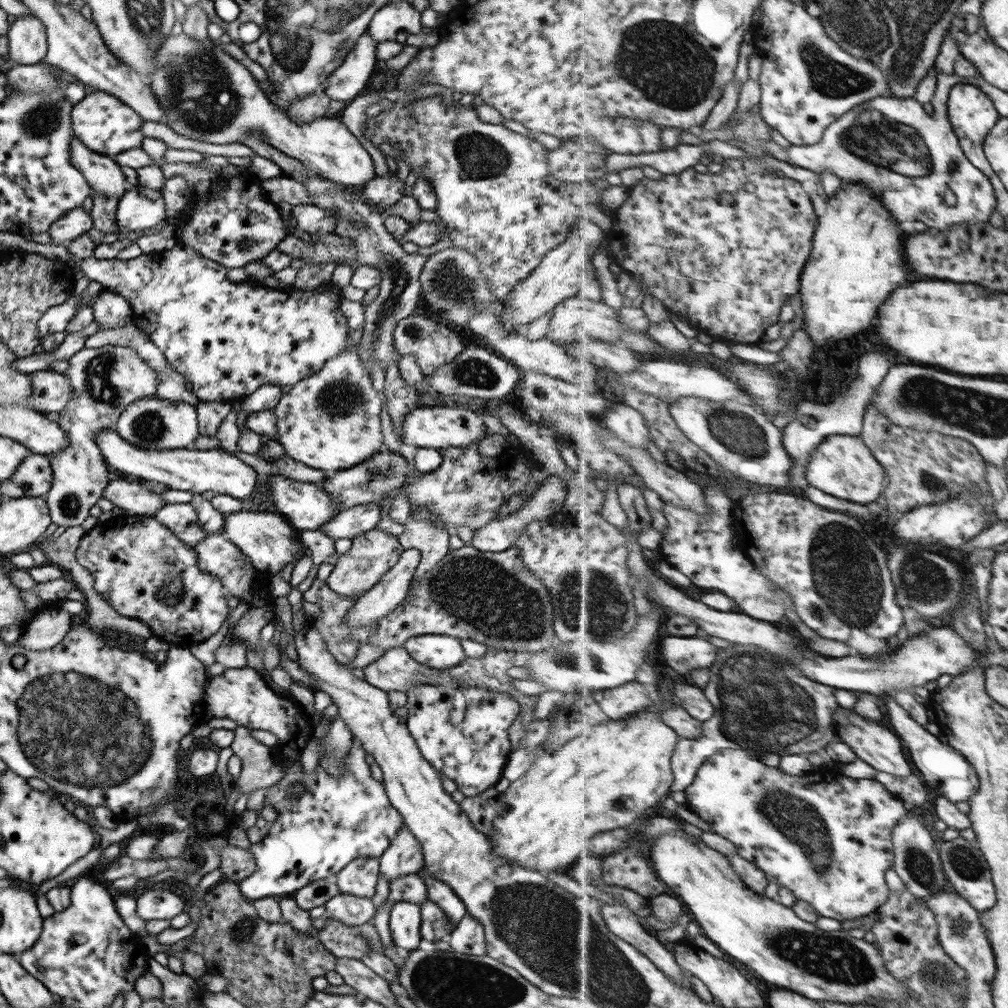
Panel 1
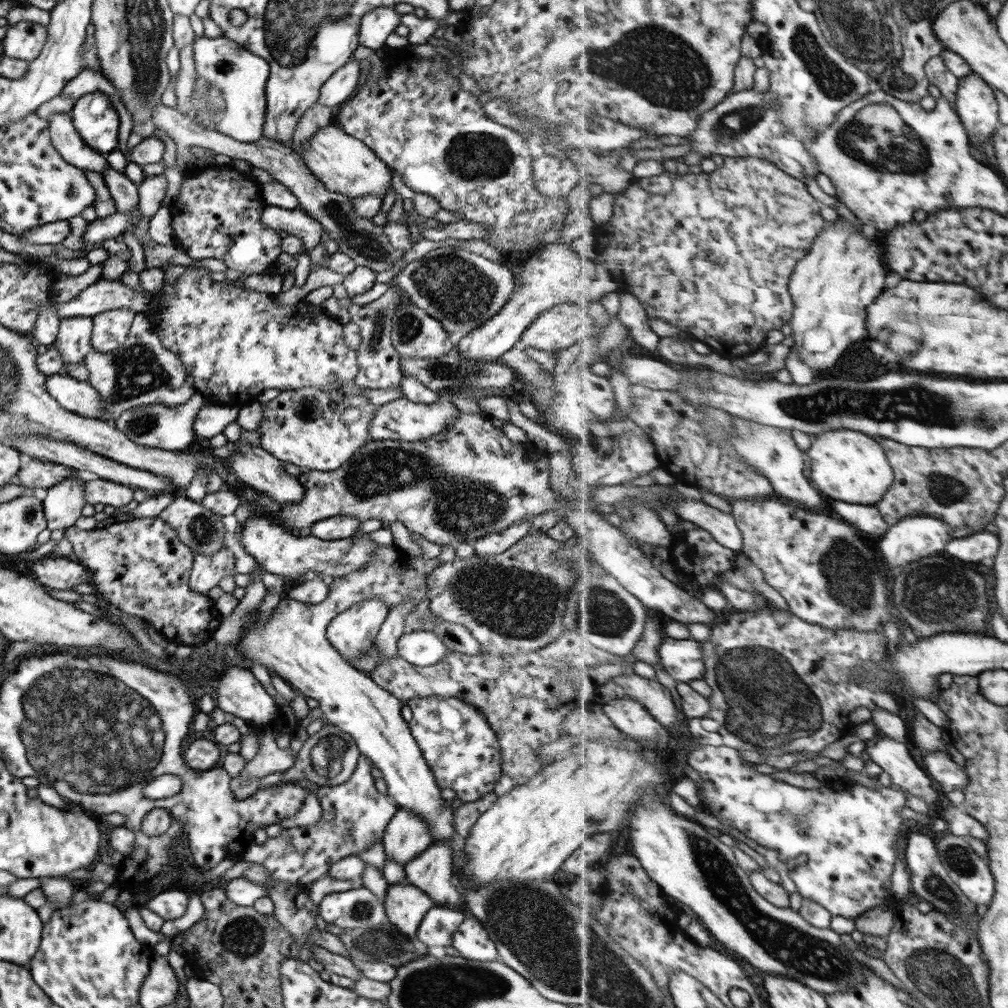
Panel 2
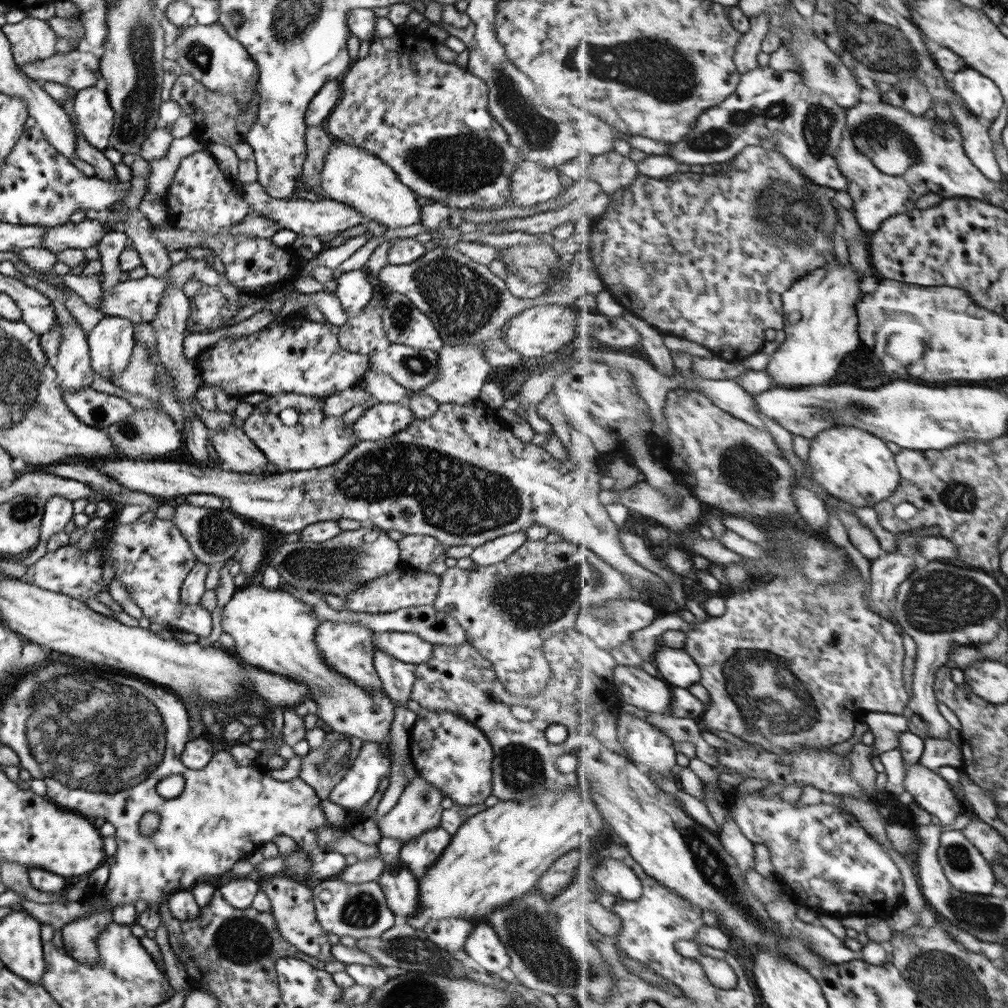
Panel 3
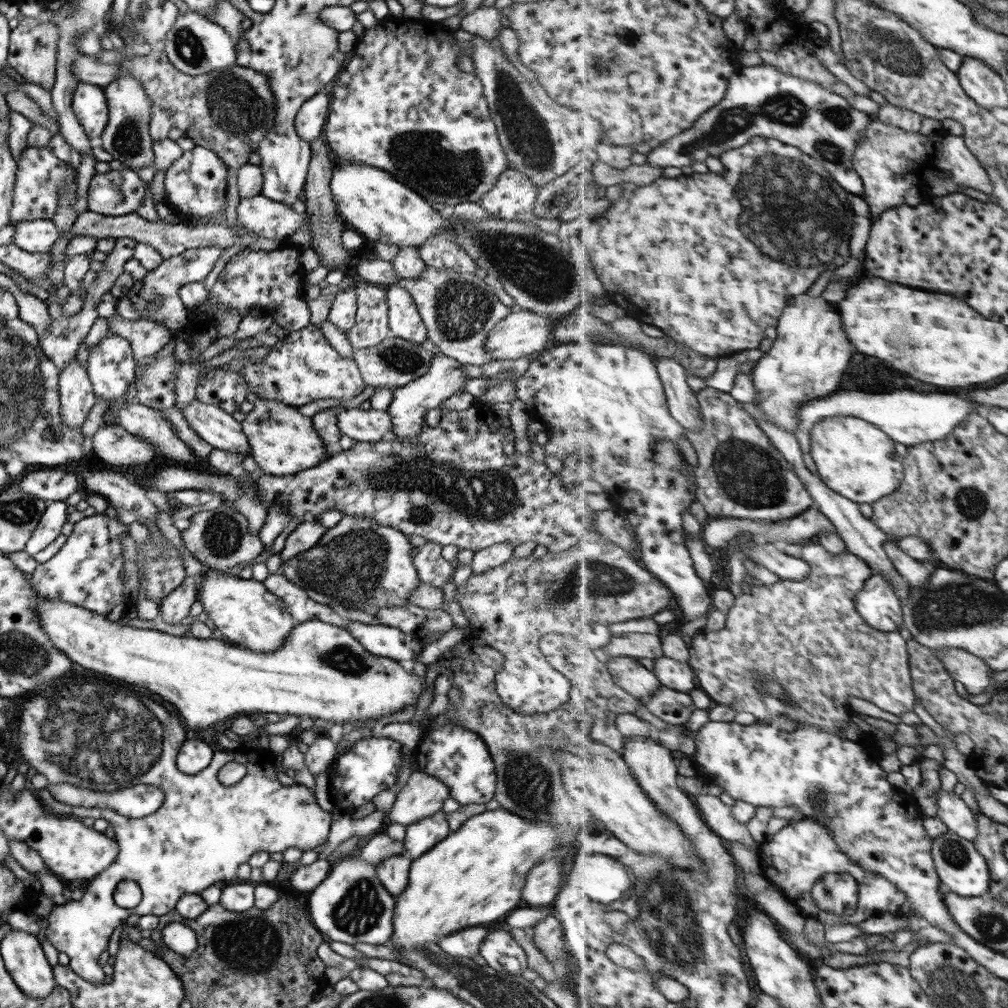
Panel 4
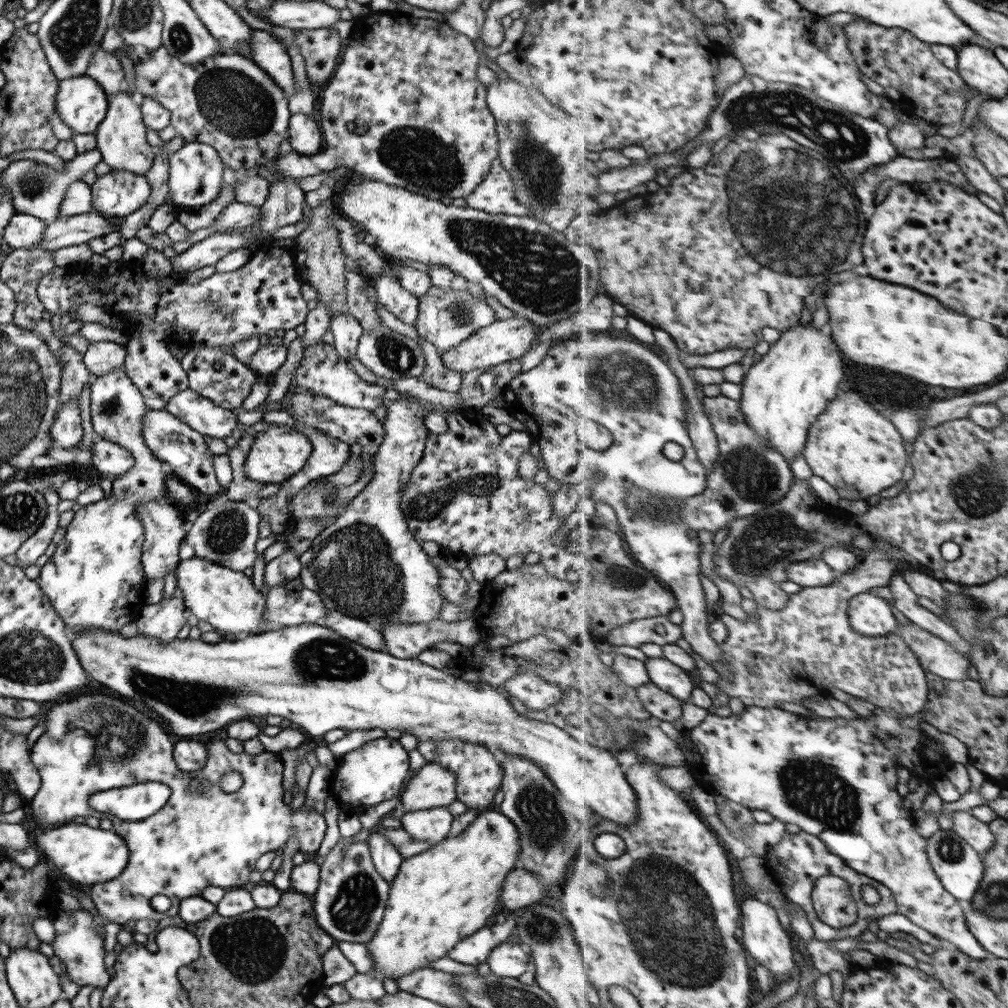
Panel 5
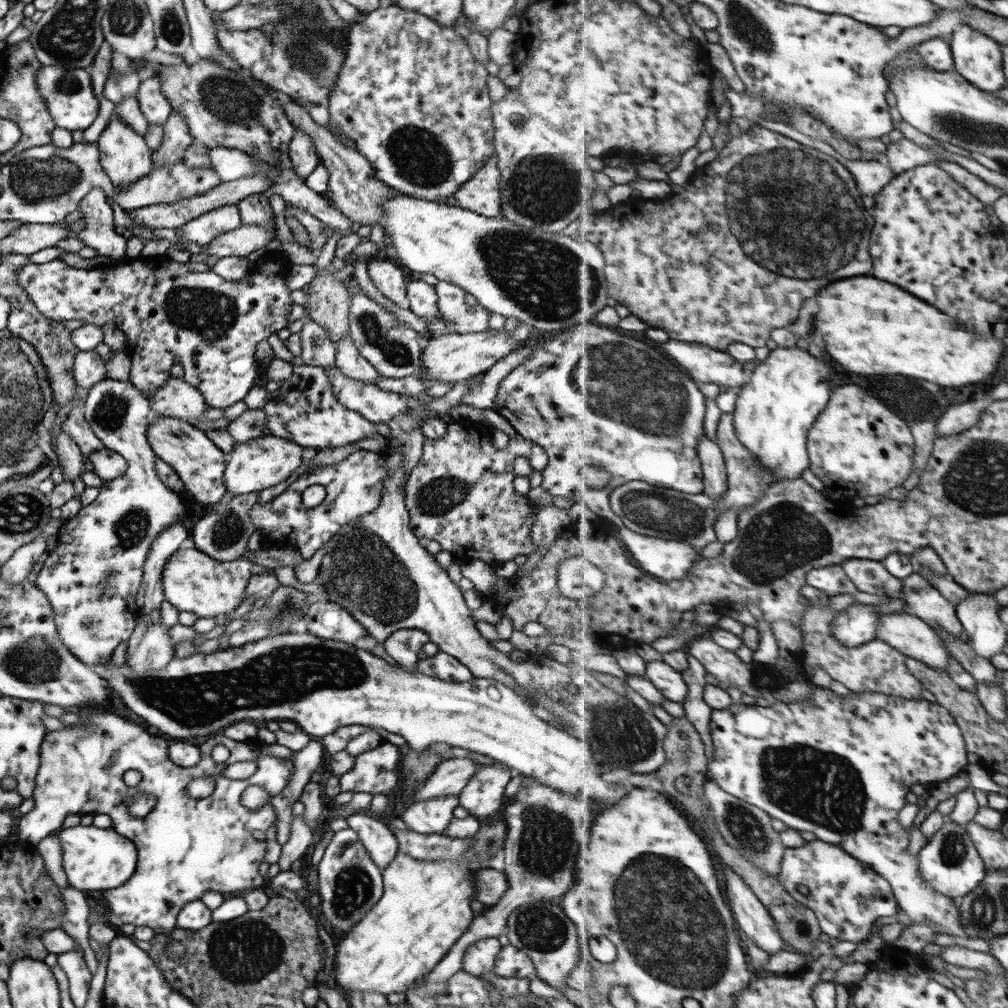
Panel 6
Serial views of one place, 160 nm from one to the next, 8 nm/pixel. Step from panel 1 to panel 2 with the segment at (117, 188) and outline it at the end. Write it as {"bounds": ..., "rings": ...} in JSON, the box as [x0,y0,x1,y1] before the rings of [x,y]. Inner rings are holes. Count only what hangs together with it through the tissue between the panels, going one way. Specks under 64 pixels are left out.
{"bounds":[48,113,107,176],"rings":[[[55,113],[48,118],[48,133],[53,148],[67,164],[75,166],[81,170],[98,172],[102,176],[102,170],[107,166],[105,155],[101,155],[96,150],[89,148],[73,128],[70,113]]]}

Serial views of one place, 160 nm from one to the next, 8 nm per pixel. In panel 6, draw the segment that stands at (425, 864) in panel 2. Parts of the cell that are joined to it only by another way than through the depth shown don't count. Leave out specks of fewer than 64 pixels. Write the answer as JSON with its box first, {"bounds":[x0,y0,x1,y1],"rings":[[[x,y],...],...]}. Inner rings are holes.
{"bounds":[401,796,457,834],"rings":[[[439,796],[425,802],[414,802],[403,812],[401,820],[410,831],[419,834],[440,834],[449,824],[453,809],[457,806],[457,796]]]}

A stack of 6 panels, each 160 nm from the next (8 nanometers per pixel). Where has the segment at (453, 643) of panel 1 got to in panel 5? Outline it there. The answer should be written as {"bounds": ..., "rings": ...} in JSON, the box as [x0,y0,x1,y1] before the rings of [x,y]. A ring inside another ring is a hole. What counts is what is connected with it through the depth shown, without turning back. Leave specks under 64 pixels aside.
{"bounds":[314,611,384,651],"rings":[[[327,611],[327,614],[314,622],[324,626],[347,641],[356,642],[369,650],[383,651],[384,640],[380,630],[377,630],[370,620],[351,618],[340,611]]]}

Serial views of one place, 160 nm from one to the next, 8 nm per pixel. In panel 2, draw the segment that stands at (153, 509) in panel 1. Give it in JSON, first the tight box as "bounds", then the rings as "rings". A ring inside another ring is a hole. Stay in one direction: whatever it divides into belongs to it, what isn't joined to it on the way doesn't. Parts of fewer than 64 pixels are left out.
{"bounds":[82,479,133,508],"rings":[[[94,479],[82,484],[83,498],[87,504],[103,504],[119,508],[129,504],[133,490],[109,480]]]}

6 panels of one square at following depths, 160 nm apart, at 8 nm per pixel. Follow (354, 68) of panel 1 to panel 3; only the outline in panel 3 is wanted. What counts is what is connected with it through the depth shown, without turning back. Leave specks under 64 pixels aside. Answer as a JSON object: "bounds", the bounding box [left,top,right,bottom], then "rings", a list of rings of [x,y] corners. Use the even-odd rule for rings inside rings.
{"bounds":[303,77,340,126],"rings":[[[340,77],[326,82],[309,101],[303,115],[305,126],[323,125],[340,97]]]}

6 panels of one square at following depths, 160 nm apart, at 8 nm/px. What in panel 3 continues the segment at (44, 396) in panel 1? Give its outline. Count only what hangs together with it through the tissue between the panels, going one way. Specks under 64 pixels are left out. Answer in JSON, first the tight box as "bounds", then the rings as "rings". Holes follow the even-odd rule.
{"bounds":[61,389,134,430],"rings":[[[91,389],[61,390],[67,408],[87,426],[99,430],[126,420],[134,413],[134,408],[120,397],[107,395]]]}

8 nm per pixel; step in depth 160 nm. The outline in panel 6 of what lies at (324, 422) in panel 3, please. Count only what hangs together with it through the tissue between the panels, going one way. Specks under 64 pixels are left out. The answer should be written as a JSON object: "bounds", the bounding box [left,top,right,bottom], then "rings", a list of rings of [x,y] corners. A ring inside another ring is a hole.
{"bounds":[222,435,302,495],"rings":[[[263,435],[244,443],[234,443],[231,452],[228,453],[227,464],[224,464],[222,474],[226,491],[240,495],[275,486],[300,466],[302,449],[290,440],[273,435]]]}

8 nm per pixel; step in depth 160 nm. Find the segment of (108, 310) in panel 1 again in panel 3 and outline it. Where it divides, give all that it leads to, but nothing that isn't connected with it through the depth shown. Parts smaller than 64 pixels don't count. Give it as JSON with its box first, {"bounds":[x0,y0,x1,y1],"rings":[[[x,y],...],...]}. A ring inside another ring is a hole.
{"bounds":[86,316,134,382],"rings":[[[105,316],[87,334],[86,343],[88,344],[90,367],[92,372],[101,375],[101,380],[112,382],[122,370],[126,369],[134,344],[133,327],[134,324],[129,320]]]}

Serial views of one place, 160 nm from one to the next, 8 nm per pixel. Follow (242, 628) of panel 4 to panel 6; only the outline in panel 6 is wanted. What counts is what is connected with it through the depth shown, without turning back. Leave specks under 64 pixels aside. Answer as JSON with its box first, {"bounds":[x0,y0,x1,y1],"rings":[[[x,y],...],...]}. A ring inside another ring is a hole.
{"bounds":[160,548,253,619],"rings":[[[178,548],[166,560],[160,570],[160,585],[162,586],[163,598],[172,604],[178,611],[192,612],[198,618],[212,618],[223,614],[226,619],[232,619],[234,609],[241,603],[244,597],[244,588],[248,578],[252,575],[249,568],[253,563],[247,557],[239,557],[232,561],[218,561],[209,558],[206,554],[193,548]]]}

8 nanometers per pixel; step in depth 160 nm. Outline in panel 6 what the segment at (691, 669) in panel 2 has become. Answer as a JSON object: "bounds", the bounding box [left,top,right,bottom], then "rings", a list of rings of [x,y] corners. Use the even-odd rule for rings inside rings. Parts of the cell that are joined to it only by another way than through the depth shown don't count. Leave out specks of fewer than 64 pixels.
{"bounds":[647,661,689,704],"rings":[[[663,661],[647,664],[647,679],[672,702],[684,704],[689,686],[681,671]]]}

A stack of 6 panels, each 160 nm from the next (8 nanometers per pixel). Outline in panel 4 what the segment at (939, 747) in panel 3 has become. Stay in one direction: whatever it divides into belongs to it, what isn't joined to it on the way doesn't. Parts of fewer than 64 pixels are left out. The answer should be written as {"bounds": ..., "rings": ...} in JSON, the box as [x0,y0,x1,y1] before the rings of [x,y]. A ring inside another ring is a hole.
{"bounds":[914,757,943,817],"rings":[[[923,757],[920,762],[923,782],[920,789],[914,790],[914,796],[918,803],[920,814],[929,817],[937,817],[939,806],[937,806],[938,790],[942,788],[940,770],[943,768],[938,760]]]}

